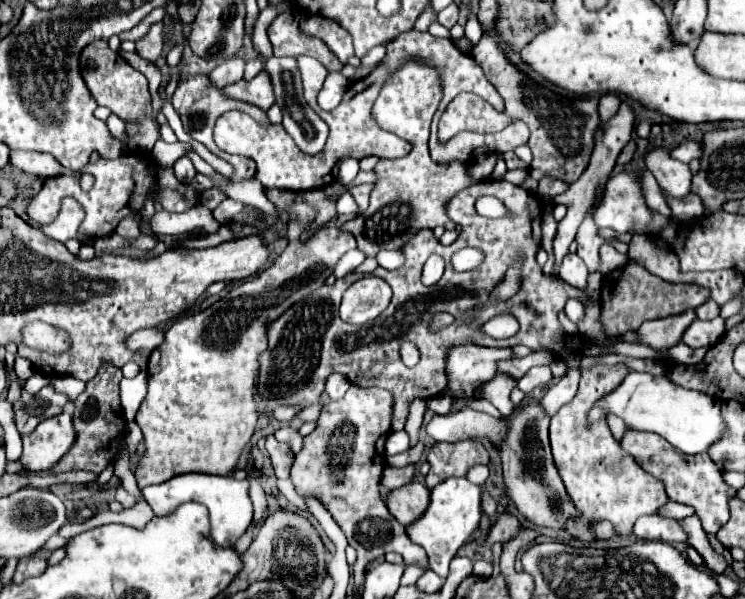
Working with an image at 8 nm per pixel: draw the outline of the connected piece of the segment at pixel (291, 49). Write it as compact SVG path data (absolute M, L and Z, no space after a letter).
M289 9L275 18L269 28L269 40L273 44L273 56L311 56L327 68L327 72L339 72L343 64L337 56L317 38L309 38L299 34L301 15Z

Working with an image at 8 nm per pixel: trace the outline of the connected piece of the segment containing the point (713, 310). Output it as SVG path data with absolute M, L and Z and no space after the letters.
M707 300L707 304L703 304L699 310L695 310L699 320L713 320L719 316L719 306L713 300Z

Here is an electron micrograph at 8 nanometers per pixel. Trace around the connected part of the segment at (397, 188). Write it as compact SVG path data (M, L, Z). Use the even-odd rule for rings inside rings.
M413 150L403 158L381 160L375 166L375 172L379 180L367 212L357 214L341 226L355 236L359 246L367 246L367 256L377 256L381 250L401 250L419 230L445 226L451 220L447 216L449 200L457 192L479 182L469 174L465 162L435 162L431 160L429 150Z

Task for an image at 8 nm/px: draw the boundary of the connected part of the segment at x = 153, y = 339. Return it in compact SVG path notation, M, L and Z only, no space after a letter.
M147 328L147 330L137 330L133 332L127 340L125 340L125 346L127 350L139 350L139 348L147 348L147 350L153 350L157 348L159 344L163 342L163 332L157 330L157 328Z

